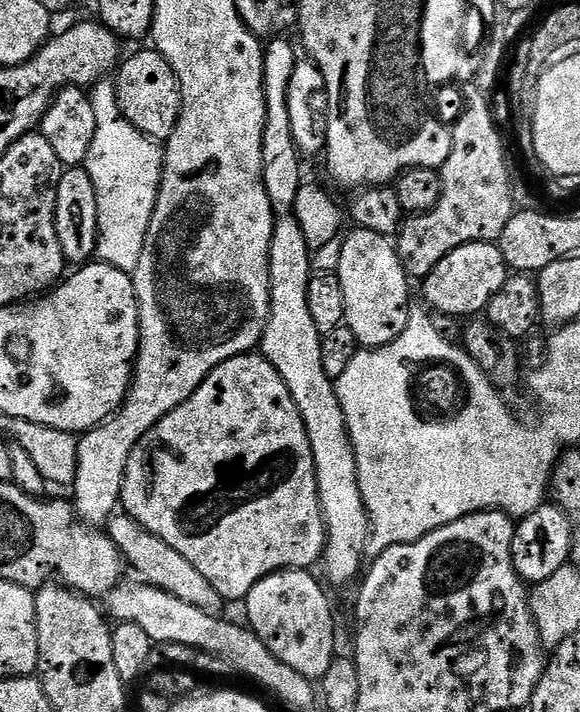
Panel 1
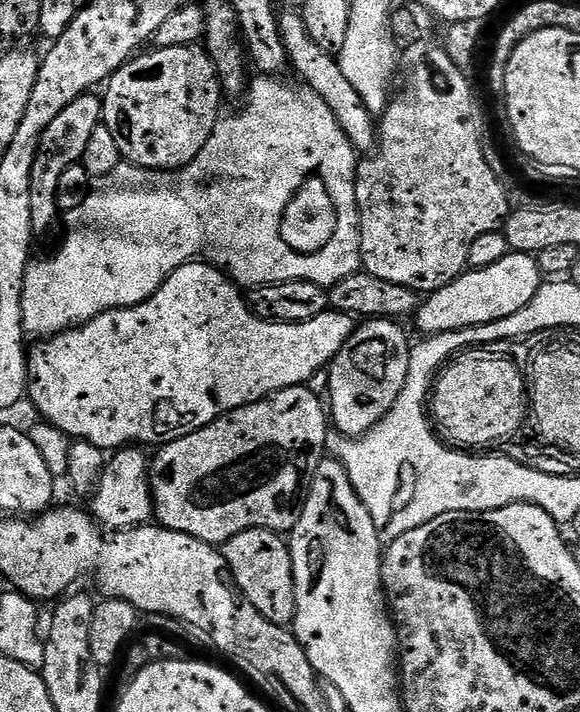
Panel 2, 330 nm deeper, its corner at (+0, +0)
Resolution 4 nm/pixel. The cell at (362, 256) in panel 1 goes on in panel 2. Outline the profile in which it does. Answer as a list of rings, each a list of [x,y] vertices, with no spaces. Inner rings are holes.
[[[365,319],[352,333],[344,349],[332,360],[328,368],[327,403],[330,405],[330,420],[344,438],[355,438],[366,434],[385,416],[398,402],[398,394],[402,394],[402,386],[406,386],[406,374],[410,370],[410,354],[412,348],[408,344],[408,336],[400,329],[401,325],[395,320]]]

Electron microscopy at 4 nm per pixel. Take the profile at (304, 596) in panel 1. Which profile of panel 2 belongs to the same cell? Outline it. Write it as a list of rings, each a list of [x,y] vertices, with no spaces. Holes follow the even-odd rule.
[[[265,528],[242,530],[222,545],[224,560],[232,572],[233,585],[272,624],[288,626],[296,618],[296,595],[294,594],[294,570],[292,549],[281,533]]]

